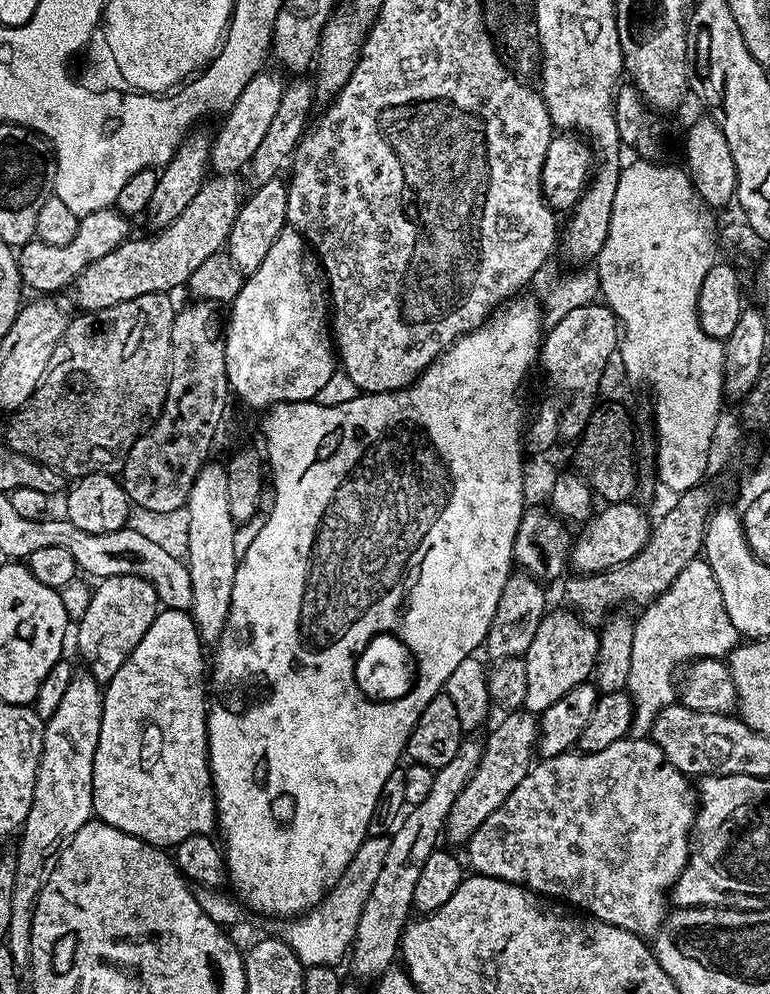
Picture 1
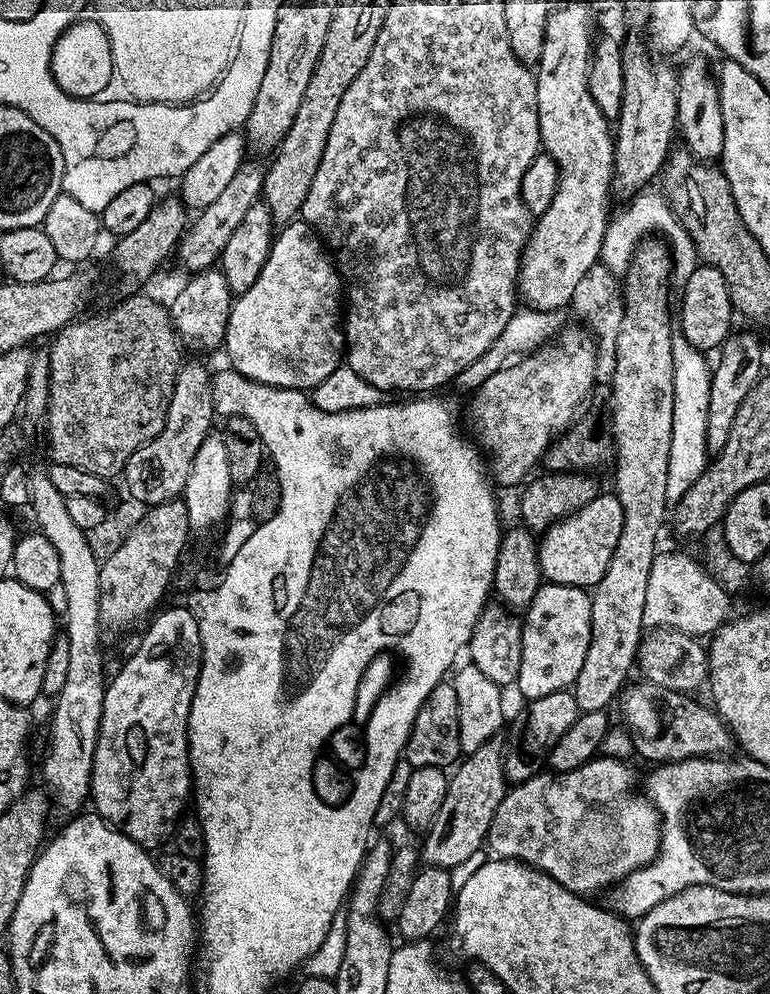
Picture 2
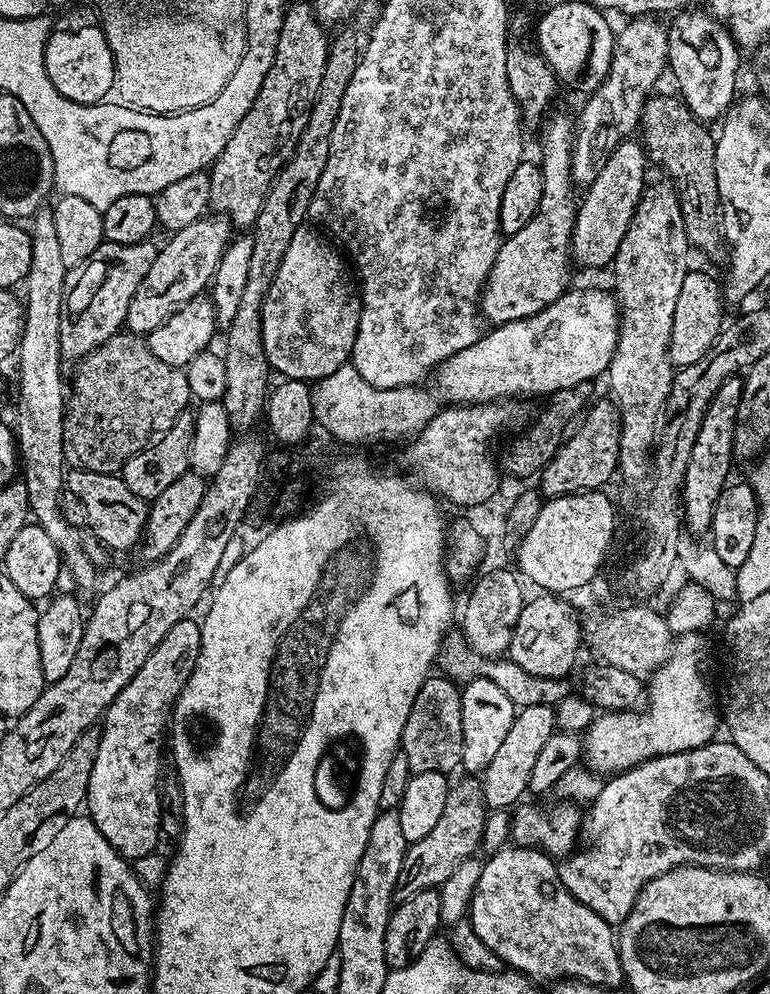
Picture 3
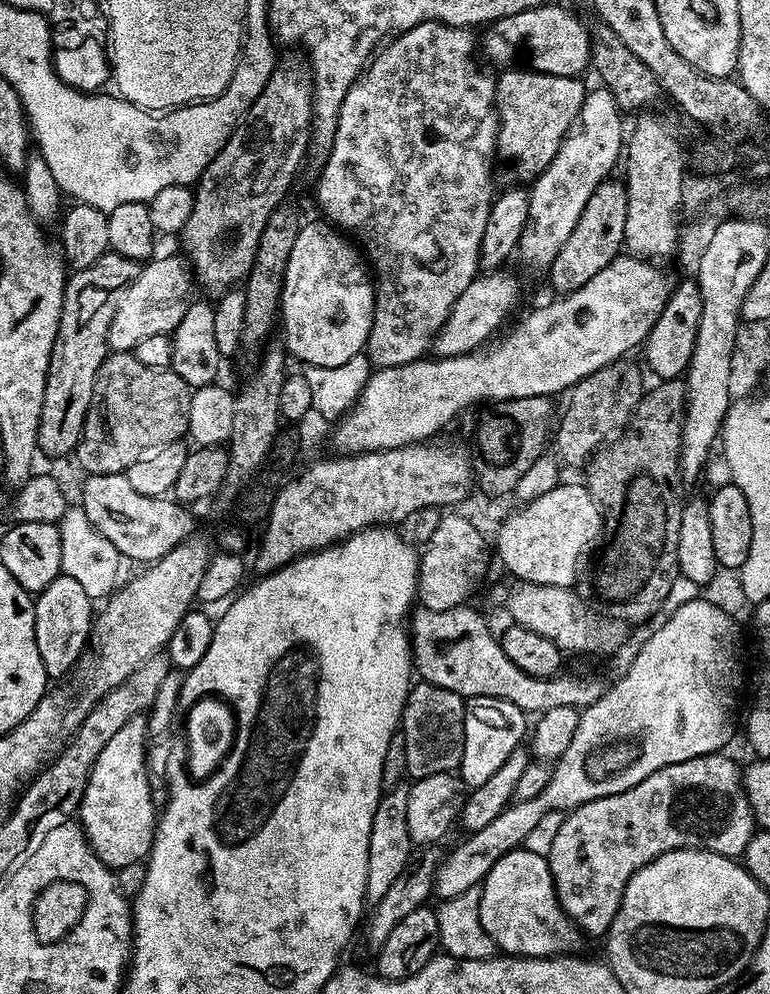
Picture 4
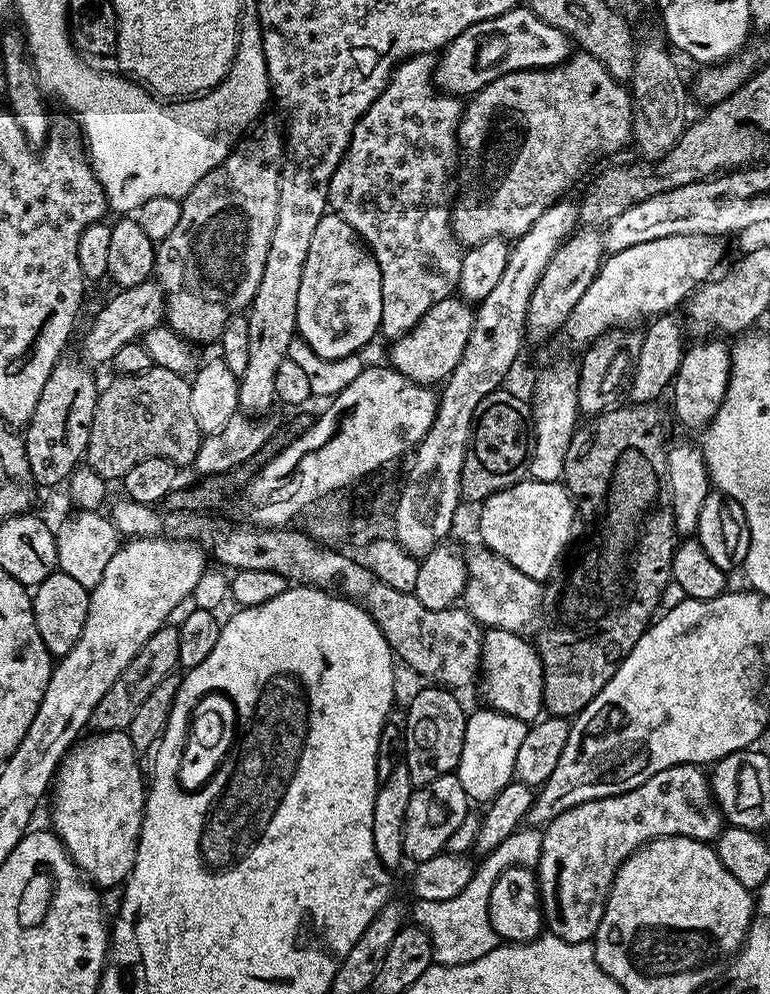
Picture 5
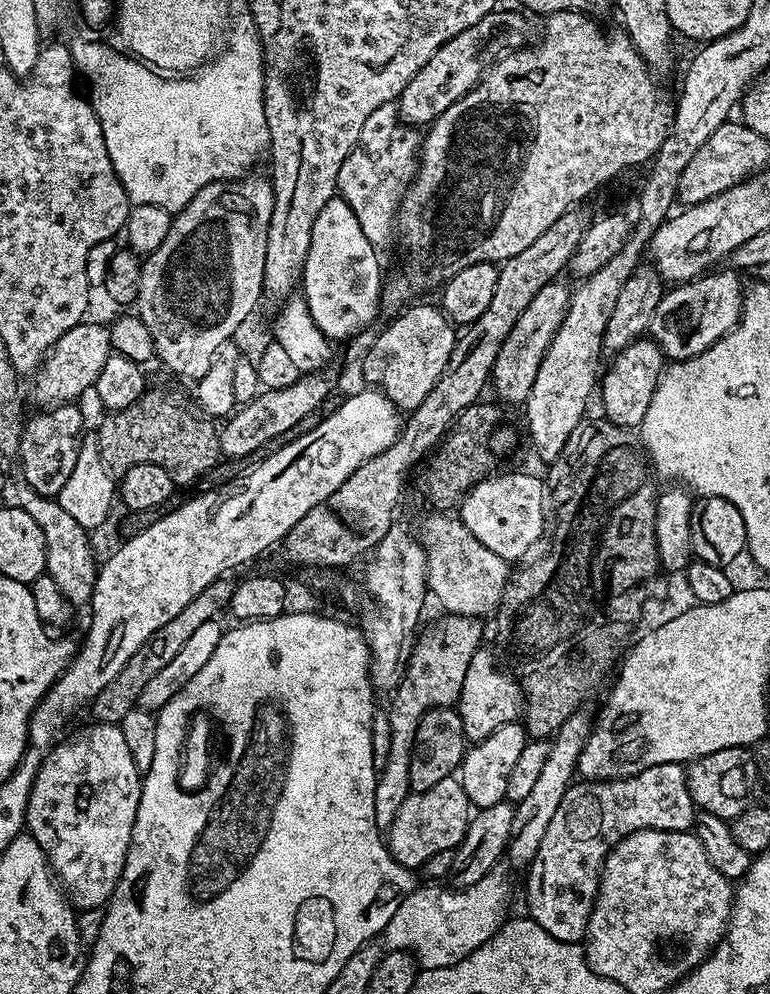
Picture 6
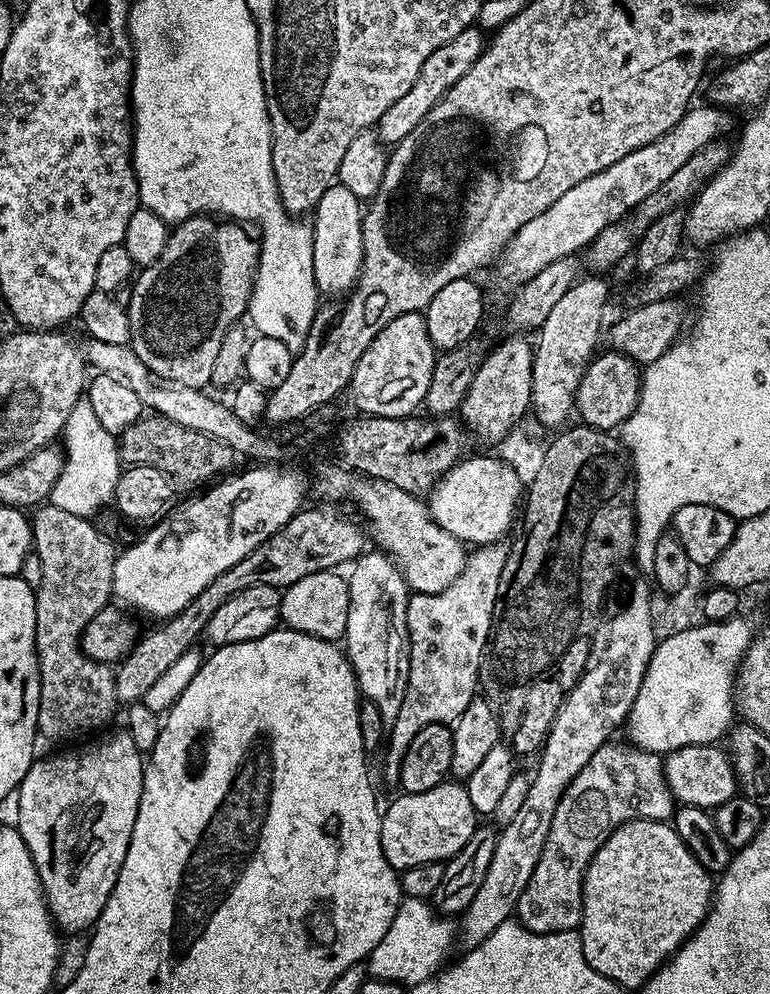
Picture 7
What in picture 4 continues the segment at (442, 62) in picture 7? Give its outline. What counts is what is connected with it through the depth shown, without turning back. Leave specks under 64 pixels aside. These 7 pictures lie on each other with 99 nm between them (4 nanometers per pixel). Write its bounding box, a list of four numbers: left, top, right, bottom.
[482,2,592,77]

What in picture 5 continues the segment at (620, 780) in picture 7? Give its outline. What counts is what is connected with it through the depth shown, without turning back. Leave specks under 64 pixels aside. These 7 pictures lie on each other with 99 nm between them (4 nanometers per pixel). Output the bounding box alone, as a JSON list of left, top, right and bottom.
[535,764,726,943]

